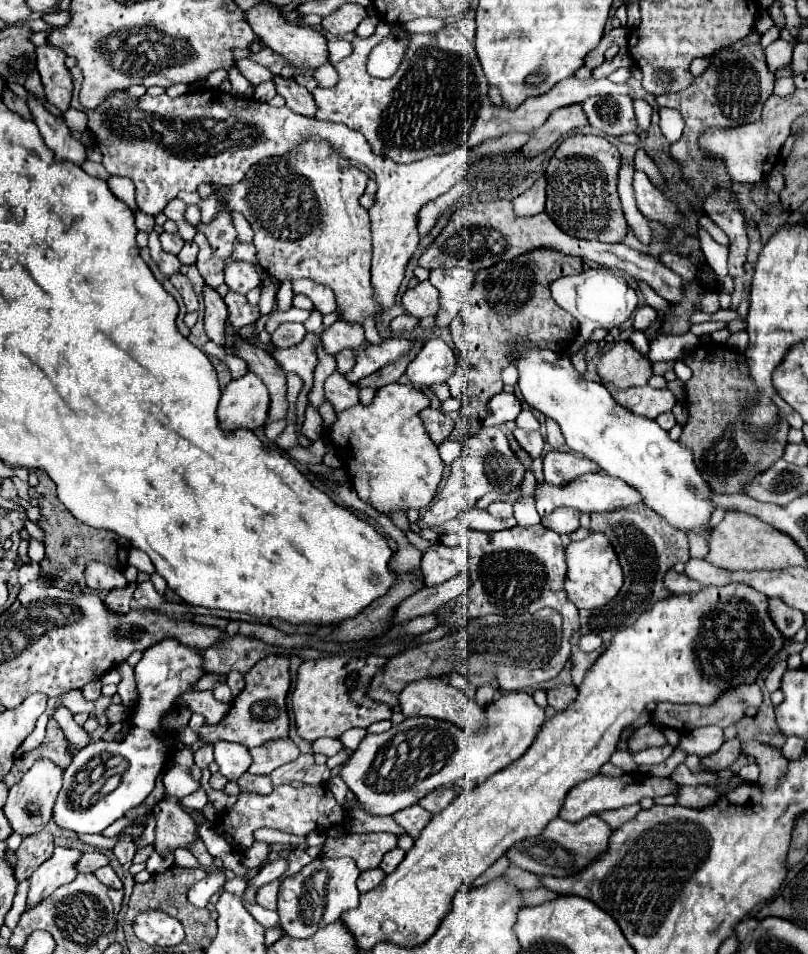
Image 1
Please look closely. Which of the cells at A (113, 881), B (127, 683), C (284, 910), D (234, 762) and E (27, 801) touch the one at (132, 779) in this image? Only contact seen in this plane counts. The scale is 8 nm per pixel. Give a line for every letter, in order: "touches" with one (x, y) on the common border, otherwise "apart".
A: apart
B: touches (135, 688)
C: apart
D: apart
E: touches (58, 794)

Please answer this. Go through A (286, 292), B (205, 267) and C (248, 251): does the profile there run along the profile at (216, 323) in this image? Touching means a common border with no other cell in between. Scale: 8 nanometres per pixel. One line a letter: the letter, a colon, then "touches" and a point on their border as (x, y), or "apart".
A: apart
B: touches (210, 286)
C: apart

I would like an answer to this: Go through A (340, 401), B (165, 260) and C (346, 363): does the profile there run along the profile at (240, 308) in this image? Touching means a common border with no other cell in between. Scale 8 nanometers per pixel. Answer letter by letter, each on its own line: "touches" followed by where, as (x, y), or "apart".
A: apart
B: apart
C: apart

